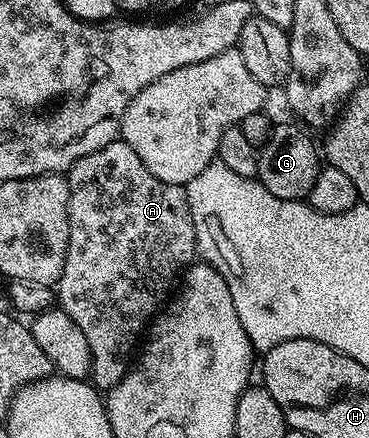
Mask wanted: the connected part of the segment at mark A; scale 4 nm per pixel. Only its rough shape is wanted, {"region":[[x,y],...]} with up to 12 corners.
{"region":[[120,138],[76,160],[55,292],[93,387],[197,252],[184,187]]}

